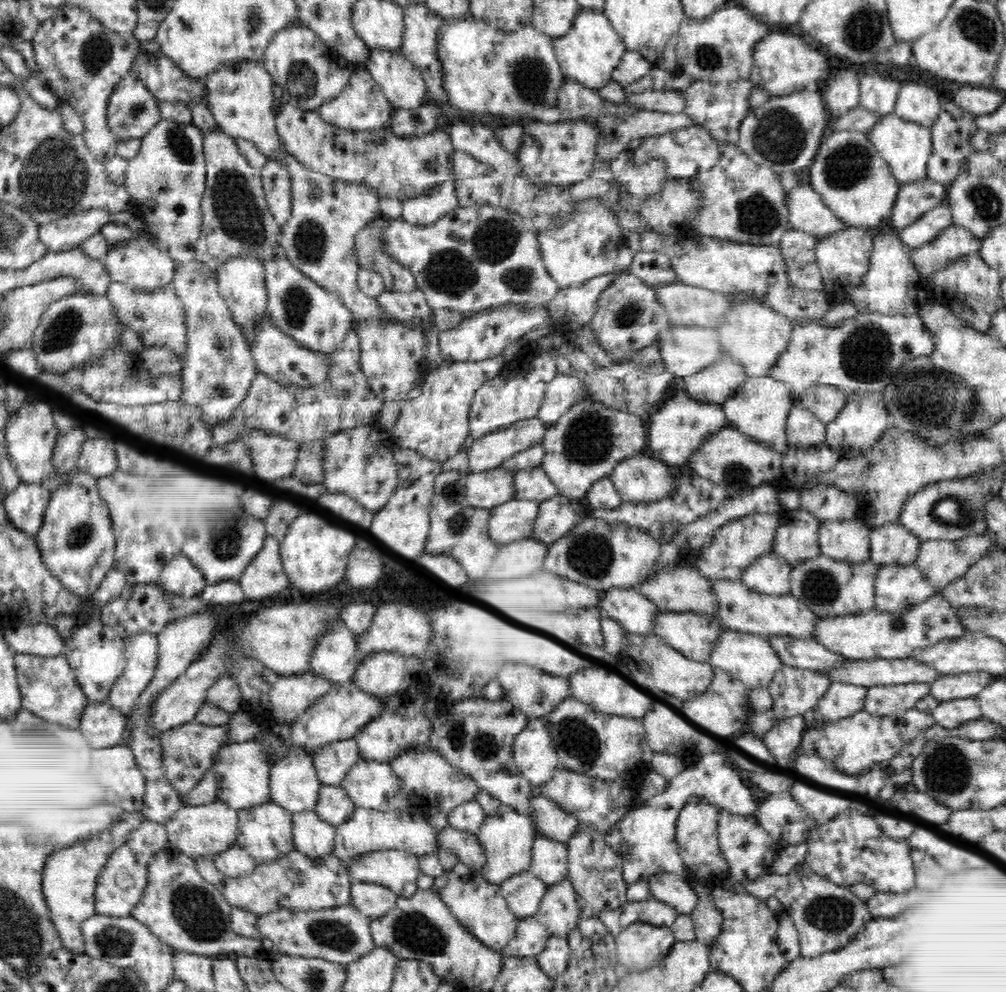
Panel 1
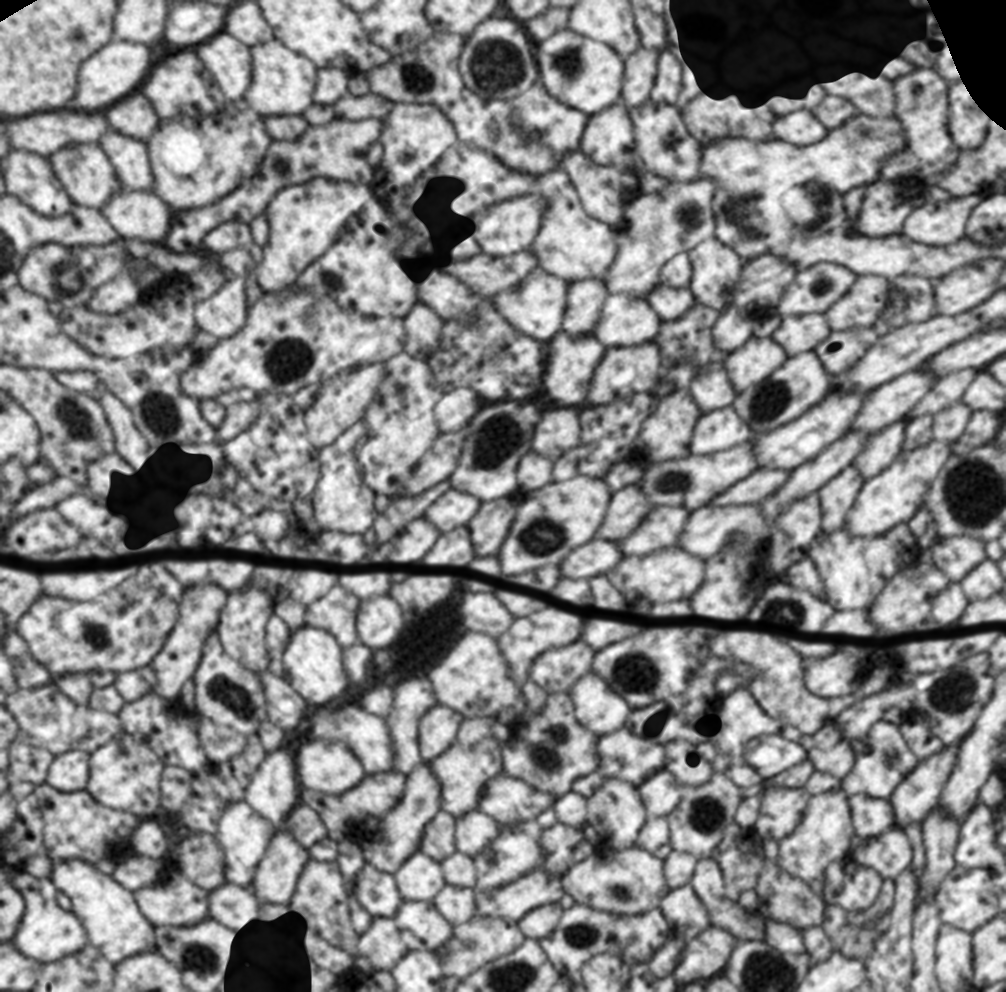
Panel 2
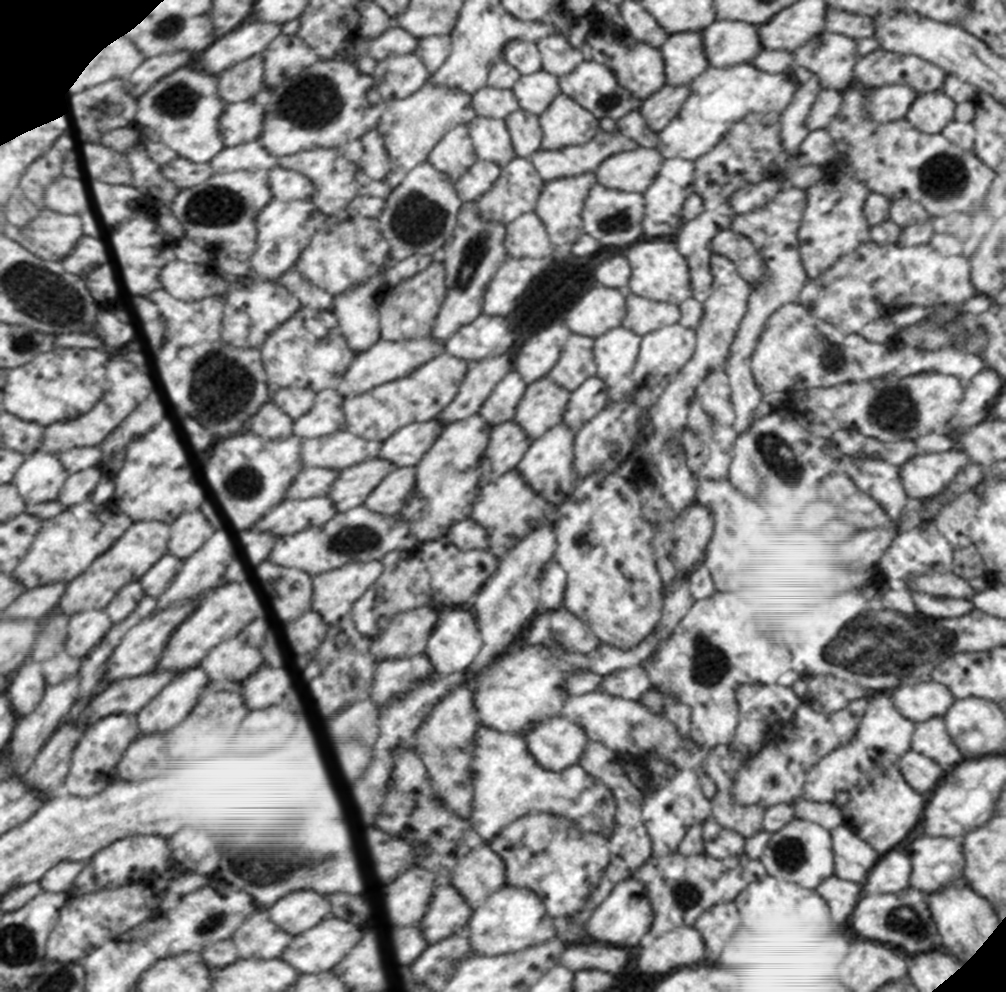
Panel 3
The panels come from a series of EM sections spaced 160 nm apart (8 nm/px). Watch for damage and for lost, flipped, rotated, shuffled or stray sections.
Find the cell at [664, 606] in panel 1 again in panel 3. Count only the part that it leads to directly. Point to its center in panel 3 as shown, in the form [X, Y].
[387, 497]

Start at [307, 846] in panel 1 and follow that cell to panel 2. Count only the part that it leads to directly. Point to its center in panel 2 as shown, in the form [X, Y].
[457, 905]

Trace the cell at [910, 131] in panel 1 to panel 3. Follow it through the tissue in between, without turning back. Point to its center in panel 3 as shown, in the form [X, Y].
[485, 983]

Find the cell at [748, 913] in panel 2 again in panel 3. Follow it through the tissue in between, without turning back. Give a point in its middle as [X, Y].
[175, 109]

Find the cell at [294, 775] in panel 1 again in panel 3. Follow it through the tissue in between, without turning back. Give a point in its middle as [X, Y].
[533, 94]

